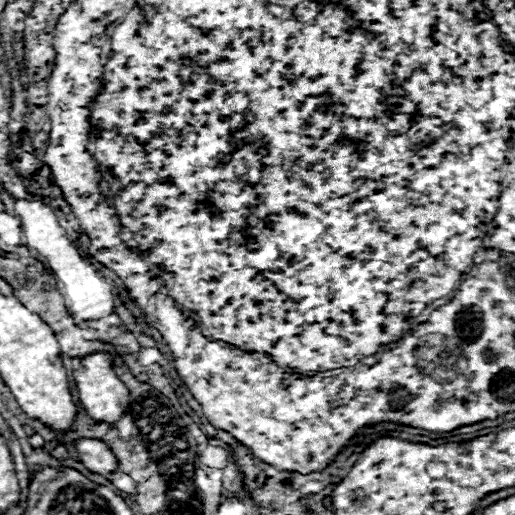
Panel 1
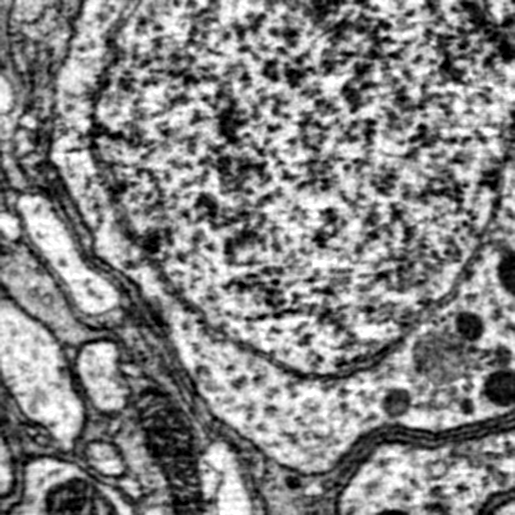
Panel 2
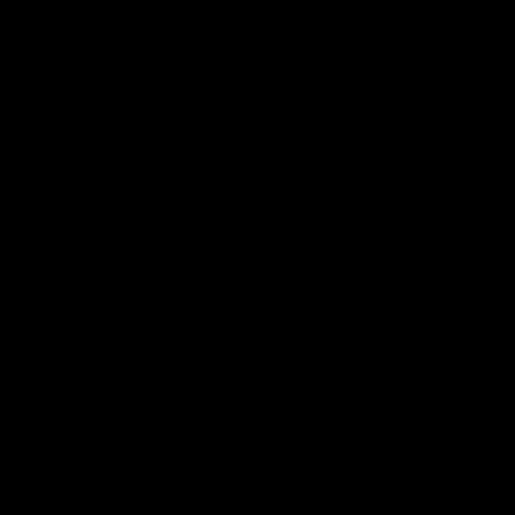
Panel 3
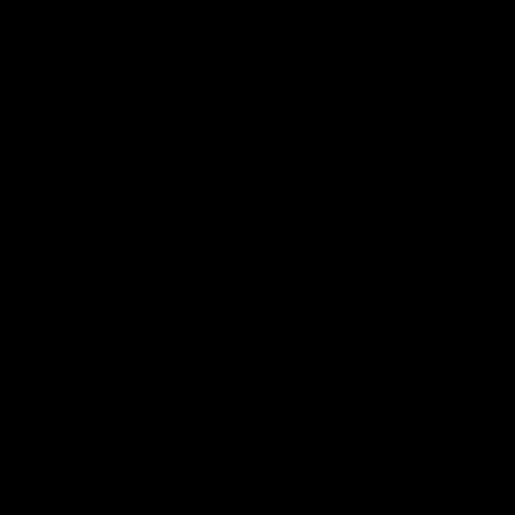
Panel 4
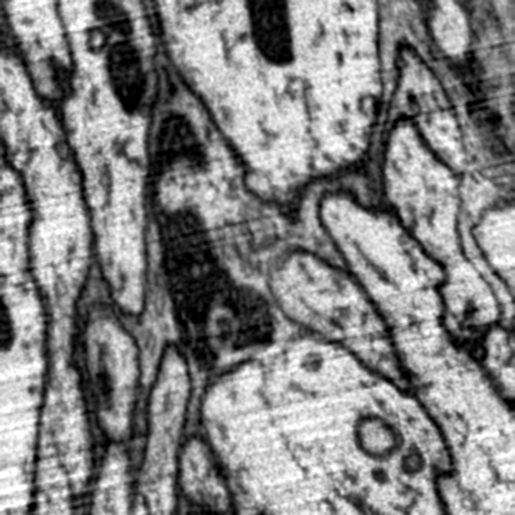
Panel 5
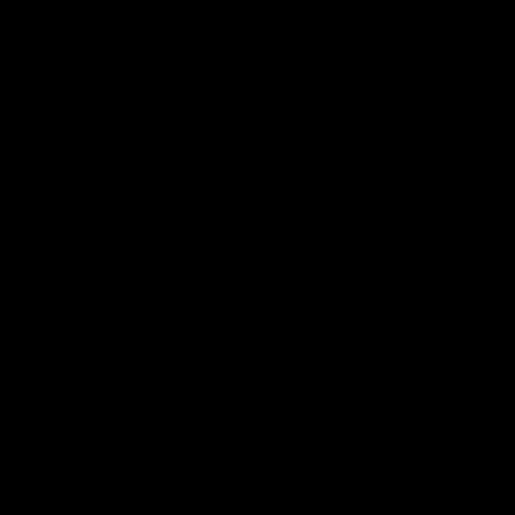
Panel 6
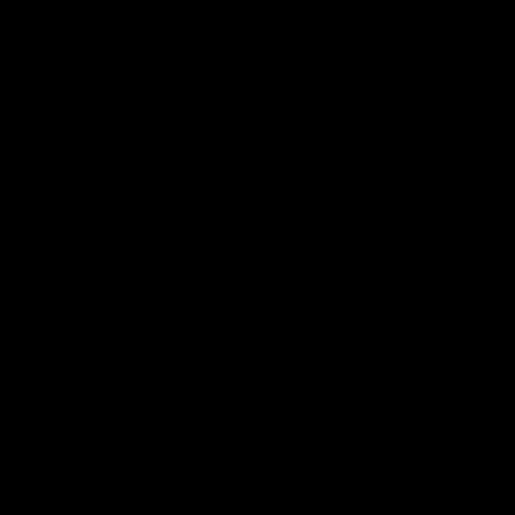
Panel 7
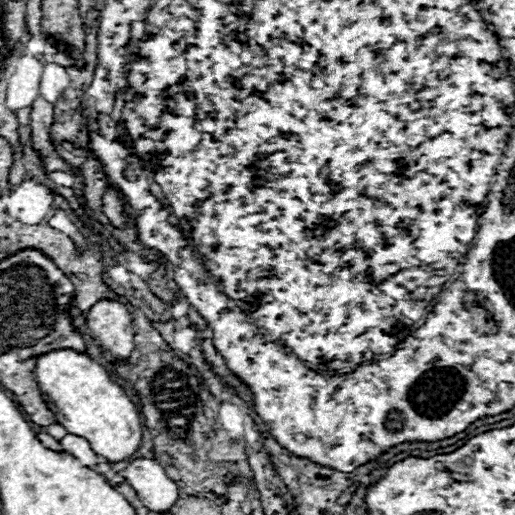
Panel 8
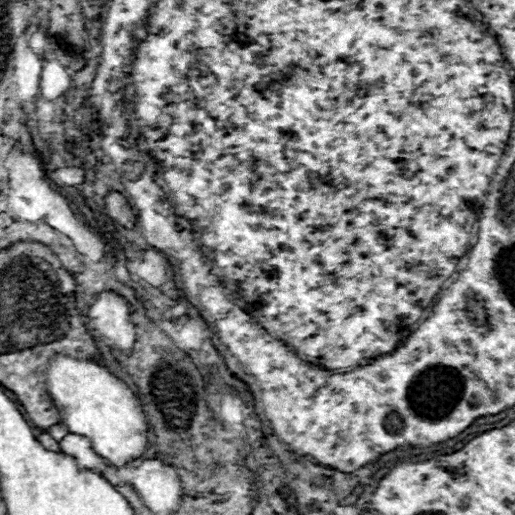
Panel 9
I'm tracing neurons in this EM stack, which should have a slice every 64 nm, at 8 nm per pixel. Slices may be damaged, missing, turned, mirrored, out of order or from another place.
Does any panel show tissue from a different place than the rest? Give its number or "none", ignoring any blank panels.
5

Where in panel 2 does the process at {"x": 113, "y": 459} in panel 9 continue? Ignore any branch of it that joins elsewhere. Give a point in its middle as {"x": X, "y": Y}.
{"x": 34, "y": 368}

